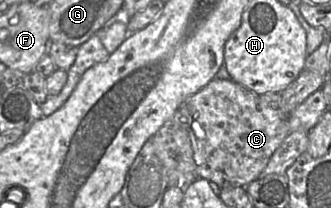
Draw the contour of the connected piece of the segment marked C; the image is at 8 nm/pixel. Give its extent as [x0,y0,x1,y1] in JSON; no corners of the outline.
[181,77,291,188]

